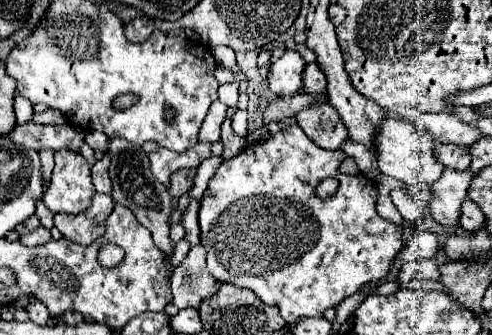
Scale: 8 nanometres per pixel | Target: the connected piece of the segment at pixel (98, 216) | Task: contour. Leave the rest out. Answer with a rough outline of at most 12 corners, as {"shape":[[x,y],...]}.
{"shape":[[96,193],[90,209],[54,215],[54,227],[70,241],[92,245],[114,209],[110,195]]}

